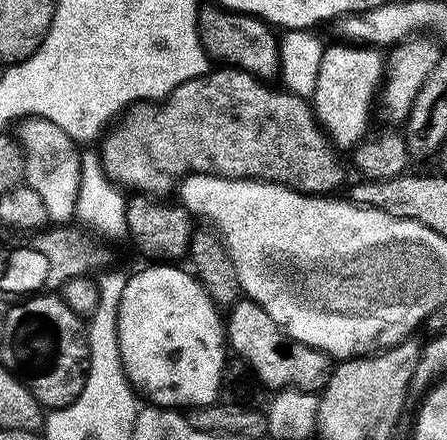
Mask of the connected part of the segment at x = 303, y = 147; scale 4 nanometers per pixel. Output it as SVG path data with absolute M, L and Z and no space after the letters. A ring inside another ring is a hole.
M214 69L180 84L157 104L135 104L129 107L120 120L103 133L100 139L102 168L115 186L126 192L162 196L170 185L170 189L175 185L176 180L194 173L274 182L311 196L329 195L329 190L341 184L342 162L338 159L339 151L318 125L318 119L307 99L299 98L285 88L273 90L273 85L246 71Z

